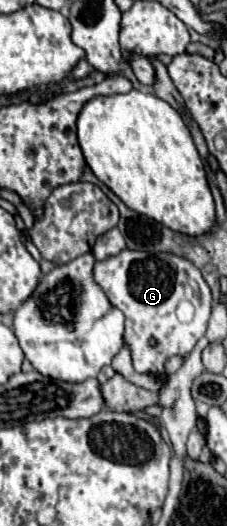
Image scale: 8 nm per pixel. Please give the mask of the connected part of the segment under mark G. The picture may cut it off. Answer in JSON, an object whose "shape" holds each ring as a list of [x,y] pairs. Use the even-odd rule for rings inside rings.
{"shape":[[[123,250],[117,256],[111,256],[103,262],[95,264],[95,282],[105,290],[109,302],[113,306],[117,306],[119,310],[123,310],[125,314],[125,342],[131,346],[131,356],[133,356],[133,366],[135,372],[139,374],[155,374],[155,376],[163,376],[163,364],[169,356],[187,356],[193,346],[197,344],[197,340],[205,334],[207,330],[207,320],[211,316],[211,290],[207,286],[207,282],[203,280],[199,268],[183,258],[183,256],[175,256],[175,254],[167,254],[167,252],[139,252],[139,250]],[[149,338],[155,338],[157,344],[151,346]]]}

